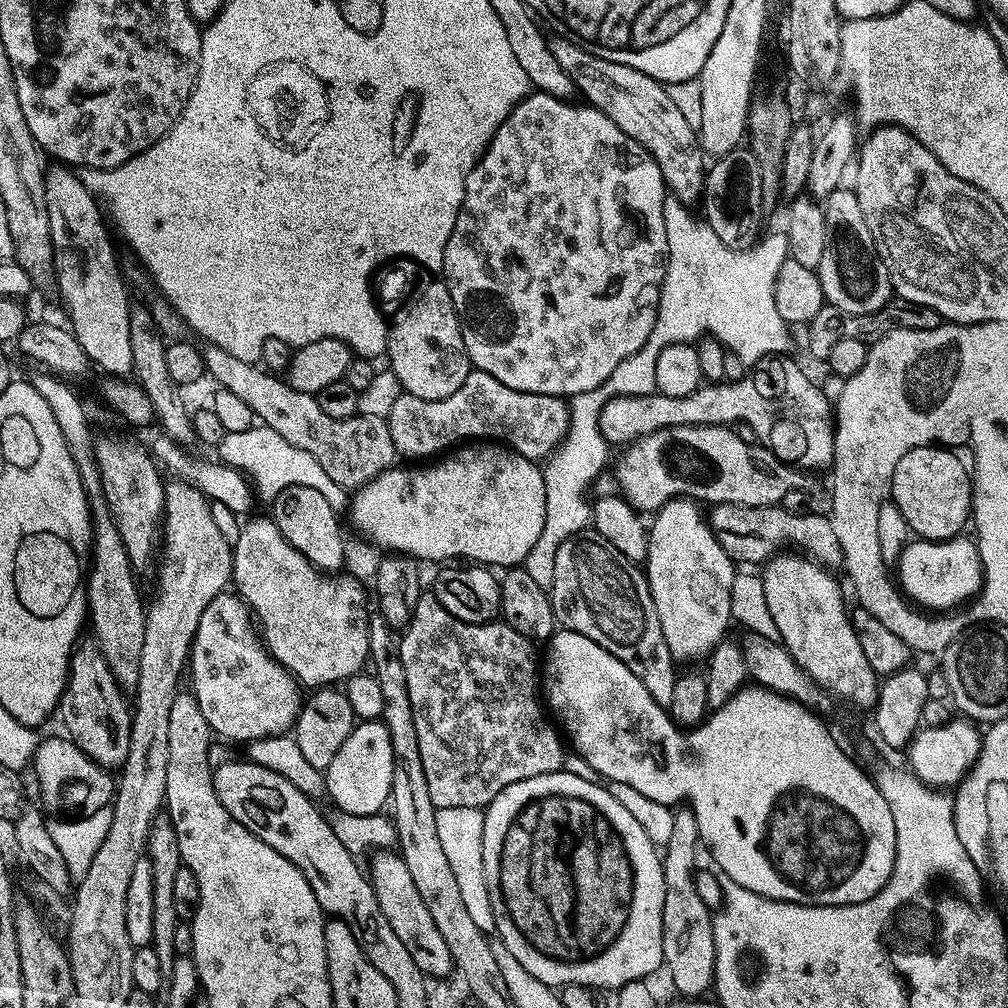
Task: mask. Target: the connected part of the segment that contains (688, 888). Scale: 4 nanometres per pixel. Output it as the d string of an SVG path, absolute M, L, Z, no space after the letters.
M690 806L674 811L674 833L664 848L664 877L667 884L666 906L663 910L663 952L665 963L676 977L679 995L699 999L715 985L716 939L714 938L713 911L700 896L699 883L694 882L698 864L698 846L701 845L697 816Z

